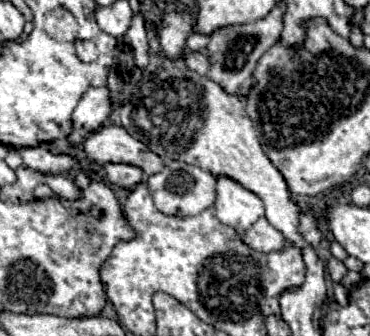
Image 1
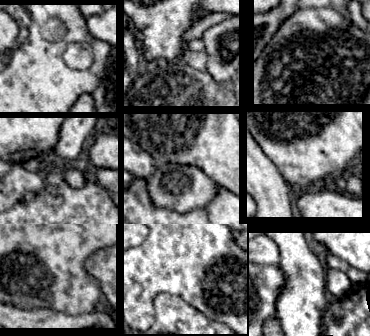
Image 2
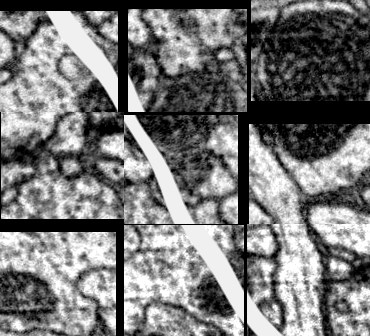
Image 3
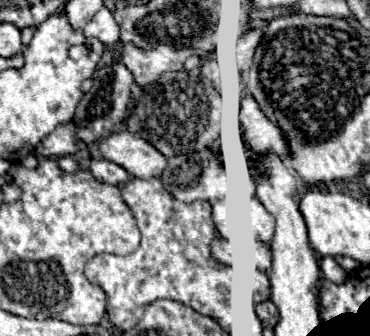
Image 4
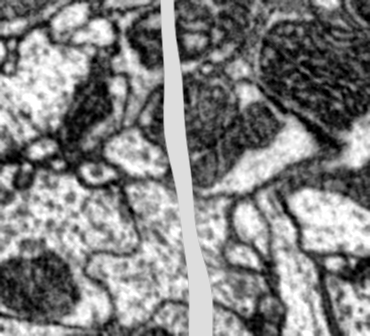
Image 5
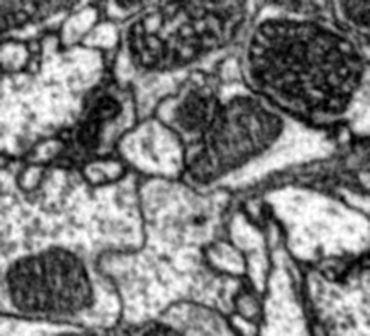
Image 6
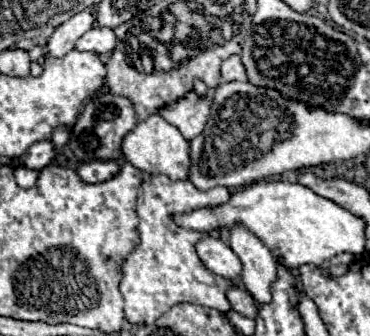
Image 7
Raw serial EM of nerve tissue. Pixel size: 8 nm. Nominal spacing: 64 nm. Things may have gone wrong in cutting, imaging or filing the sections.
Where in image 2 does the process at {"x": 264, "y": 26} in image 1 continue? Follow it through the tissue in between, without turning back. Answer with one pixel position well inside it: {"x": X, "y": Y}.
{"x": 228, "y": 43}

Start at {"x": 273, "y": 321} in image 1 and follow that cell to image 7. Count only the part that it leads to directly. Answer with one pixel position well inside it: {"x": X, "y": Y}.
{"x": 241, "y": 301}

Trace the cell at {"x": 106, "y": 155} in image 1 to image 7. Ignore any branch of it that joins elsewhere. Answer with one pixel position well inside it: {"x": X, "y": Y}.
{"x": 156, "y": 147}

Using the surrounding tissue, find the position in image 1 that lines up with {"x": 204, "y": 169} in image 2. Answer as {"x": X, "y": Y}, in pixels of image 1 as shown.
{"x": 213, "y": 168}

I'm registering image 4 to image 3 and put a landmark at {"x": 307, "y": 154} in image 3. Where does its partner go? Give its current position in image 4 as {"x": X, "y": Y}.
{"x": 309, "y": 145}

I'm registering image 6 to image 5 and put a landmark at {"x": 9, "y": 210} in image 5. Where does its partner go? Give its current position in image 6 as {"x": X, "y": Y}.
{"x": 16, "y": 209}

